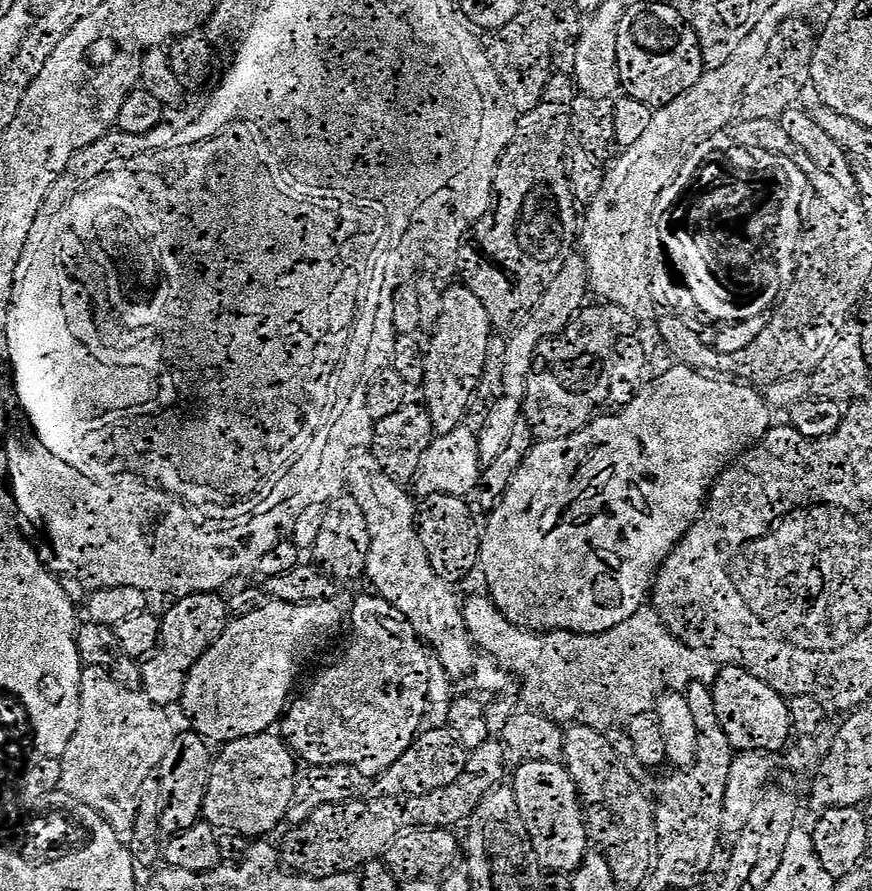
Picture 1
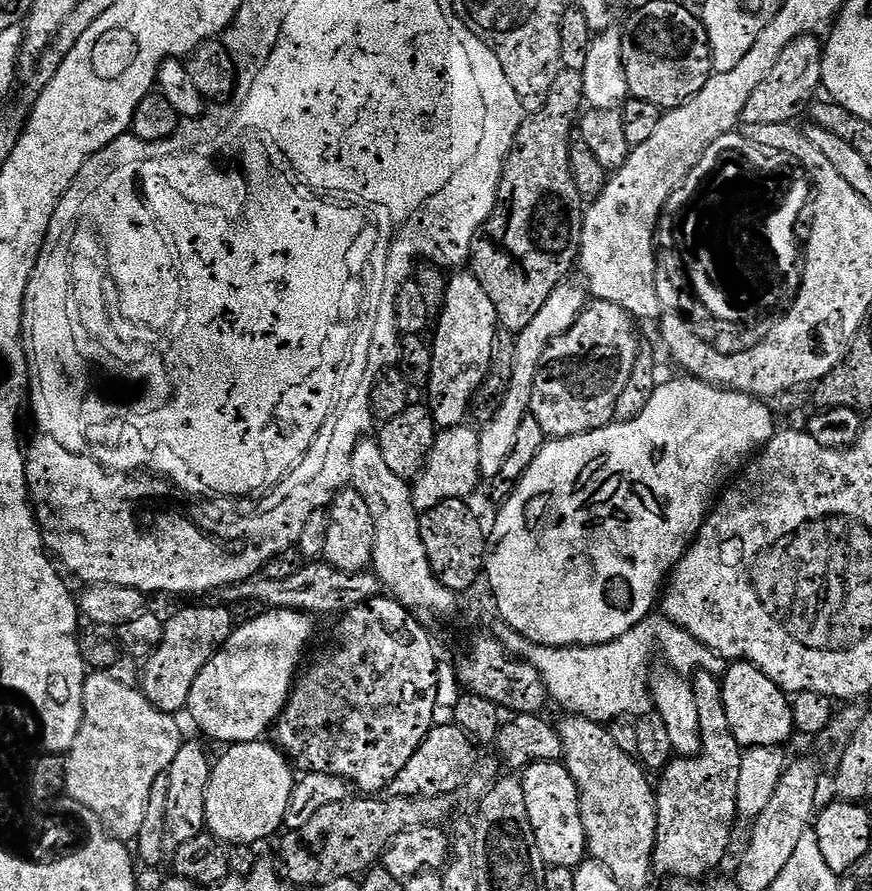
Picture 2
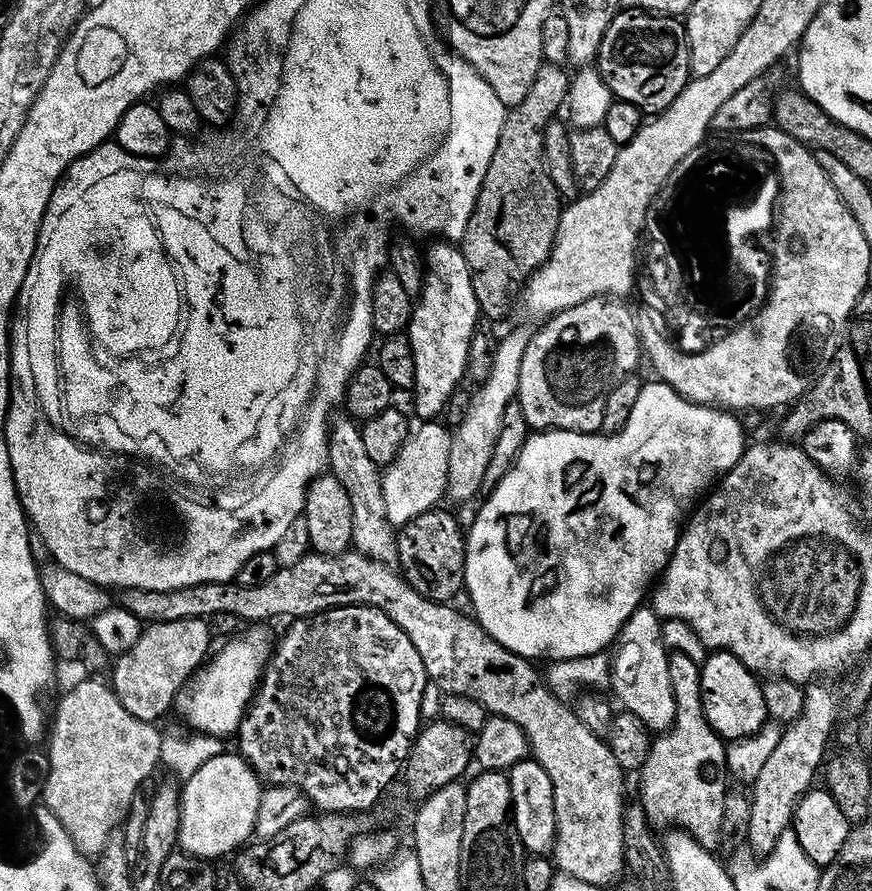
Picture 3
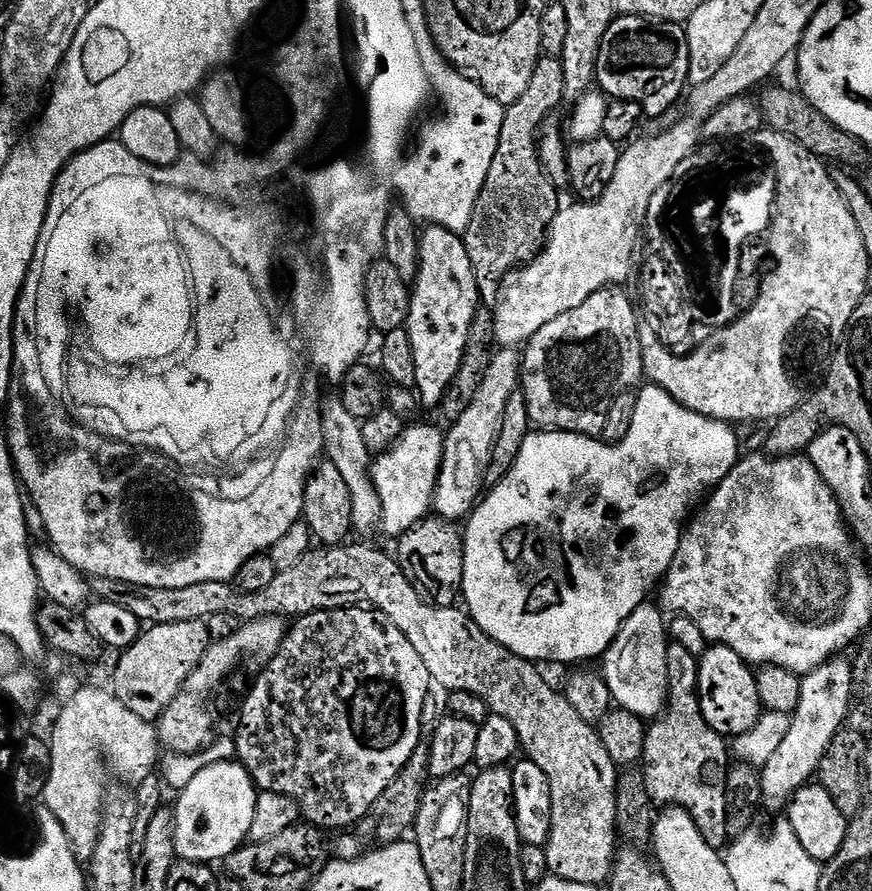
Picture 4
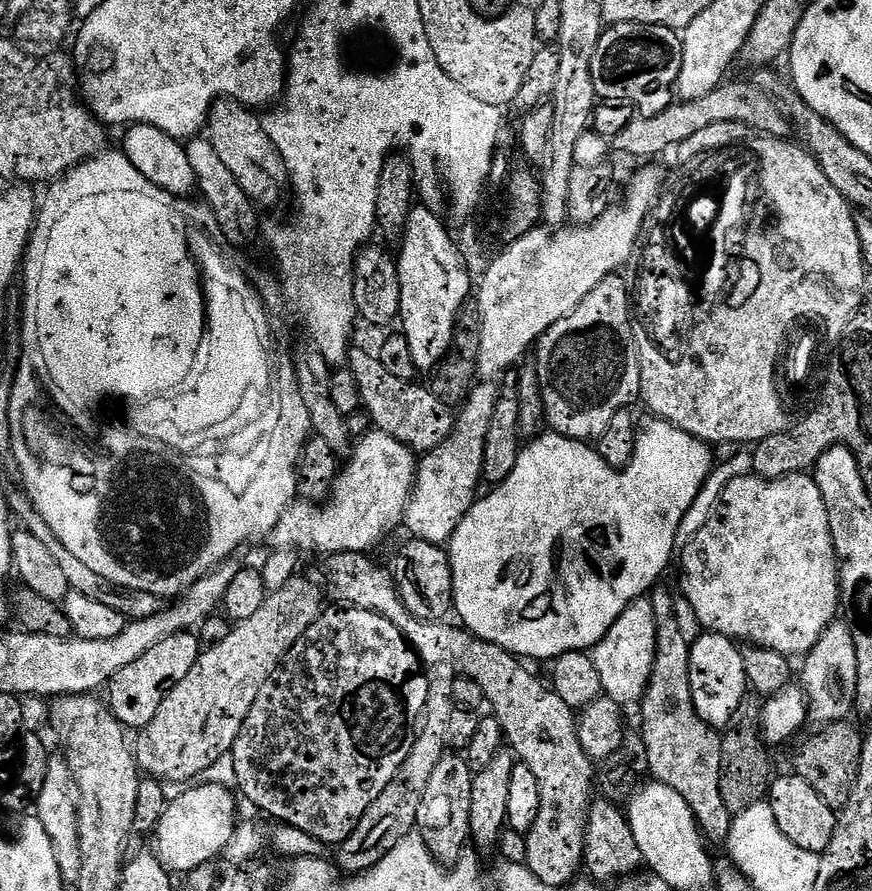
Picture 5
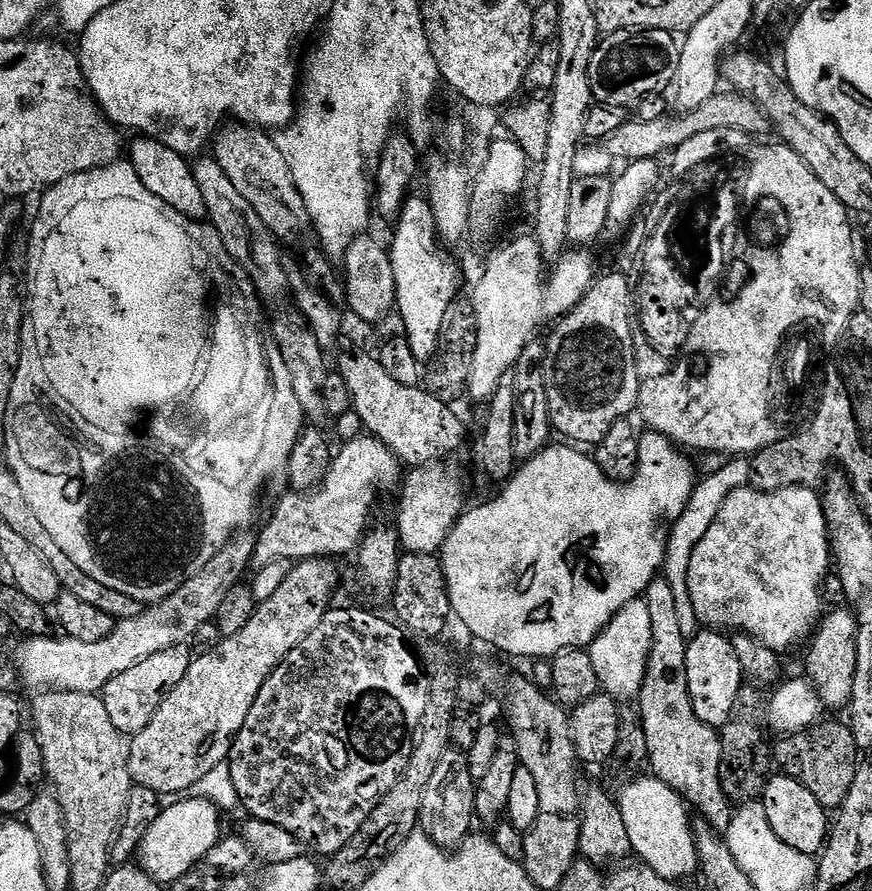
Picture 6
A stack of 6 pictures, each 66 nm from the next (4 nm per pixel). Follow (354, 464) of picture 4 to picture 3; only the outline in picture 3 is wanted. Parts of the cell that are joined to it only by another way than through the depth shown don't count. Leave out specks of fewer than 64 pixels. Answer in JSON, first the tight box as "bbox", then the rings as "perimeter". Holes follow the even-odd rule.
{"bbox":[328,415,398,565],"perimeter":[[[337,415],[330,424],[328,437],[328,459],[331,475],[337,476],[346,486],[350,494],[350,502],[354,506],[354,524],[356,530],[352,535],[355,551],[363,552],[365,556],[373,556],[384,564],[395,565],[398,560],[398,536],[388,522],[384,485],[378,465],[366,454],[364,433],[358,427],[357,421],[347,415]]]}

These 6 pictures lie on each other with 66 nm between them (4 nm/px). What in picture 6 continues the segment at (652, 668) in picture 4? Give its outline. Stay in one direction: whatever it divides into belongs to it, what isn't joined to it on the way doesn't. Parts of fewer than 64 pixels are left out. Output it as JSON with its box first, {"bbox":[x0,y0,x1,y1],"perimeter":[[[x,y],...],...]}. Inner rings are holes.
{"bbox":[587,598,652,702],"perimeter":[[[641,598],[631,600],[626,607],[606,625],[599,636],[592,641],[587,654],[593,660],[594,671],[598,676],[601,689],[617,702],[632,702],[639,697],[646,666],[652,649],[652,627],[650,610]]]}

